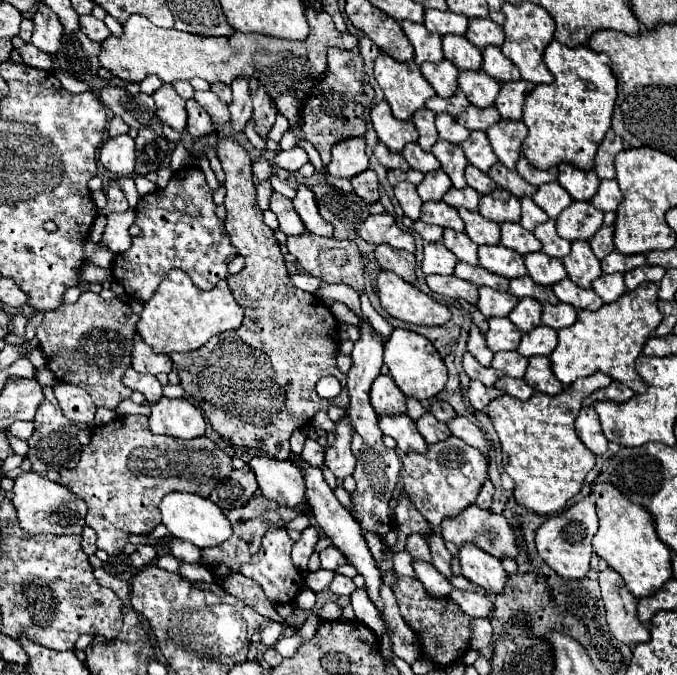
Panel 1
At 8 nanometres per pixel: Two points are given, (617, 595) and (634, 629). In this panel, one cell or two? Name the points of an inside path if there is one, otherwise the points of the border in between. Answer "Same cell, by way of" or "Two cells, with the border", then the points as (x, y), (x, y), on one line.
Same cell, by way of (629, 627)

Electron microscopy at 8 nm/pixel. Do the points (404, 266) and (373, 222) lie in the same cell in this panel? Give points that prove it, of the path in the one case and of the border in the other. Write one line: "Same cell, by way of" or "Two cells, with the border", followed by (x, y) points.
Two cells, with the border (375, 246), (386, 244), (390, 247), (393, 247), (394, 249), (404, 250), (408, 251), (408, 253), (414, 254)

